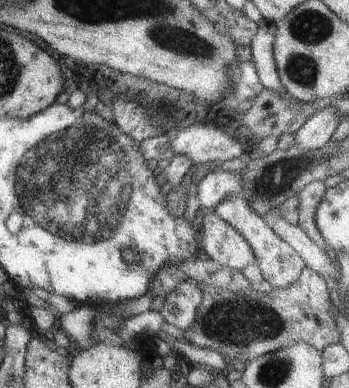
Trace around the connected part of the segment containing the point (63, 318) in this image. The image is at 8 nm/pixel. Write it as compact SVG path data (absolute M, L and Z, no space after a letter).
M79 305L75 311L64 313L57 320L58 326L62 326L65 334L75 343L86 349L92 344L91 335L92 323L95 319L95 308L91 305Z

